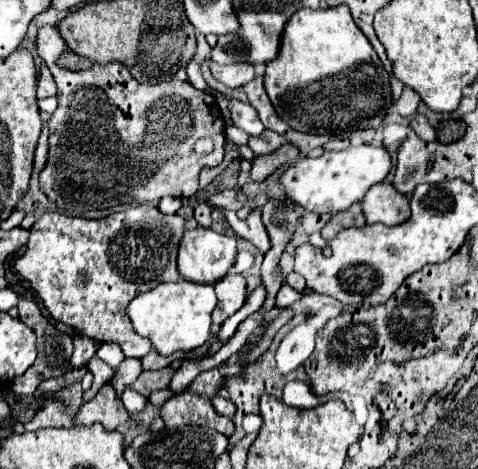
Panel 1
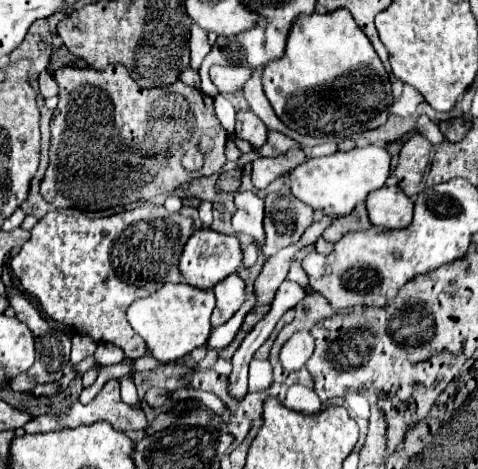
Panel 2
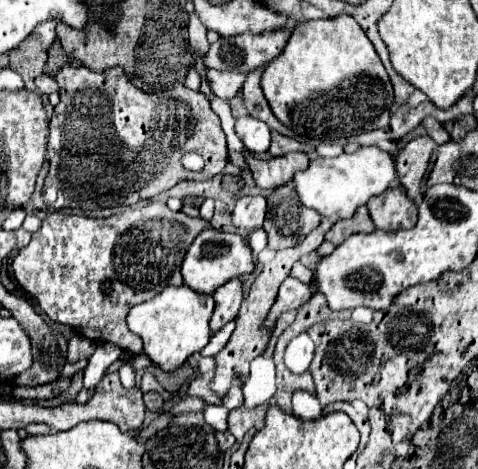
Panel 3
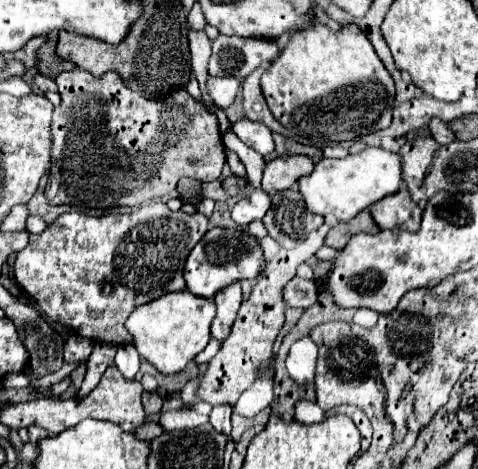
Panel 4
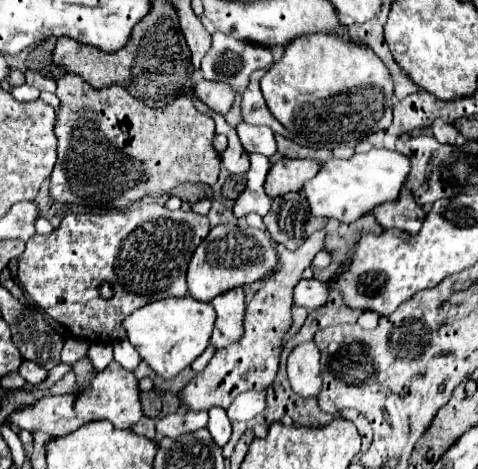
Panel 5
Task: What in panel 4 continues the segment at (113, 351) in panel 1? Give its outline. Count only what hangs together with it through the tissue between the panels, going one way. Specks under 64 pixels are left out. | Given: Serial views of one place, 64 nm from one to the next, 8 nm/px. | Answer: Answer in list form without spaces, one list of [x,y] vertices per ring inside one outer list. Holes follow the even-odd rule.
[[[100,342],[94,346],[90,358],[86,361],[86,374],[77,395],[83,398],[98,385],[106,368],[114,362],[116,356],[116,346]],[[112,358],[112,360],[110,360]]]

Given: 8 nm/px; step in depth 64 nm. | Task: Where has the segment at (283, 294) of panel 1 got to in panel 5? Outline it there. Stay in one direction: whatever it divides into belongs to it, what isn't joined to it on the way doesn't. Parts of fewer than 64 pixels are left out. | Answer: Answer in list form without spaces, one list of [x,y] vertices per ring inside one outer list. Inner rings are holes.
[[[302,278],[294,288],[294,302],[308,310],[322,306],[326,302],[326,296],[328,296],[328,284],[318,282],[314,278],[310,278],[310,280]]]

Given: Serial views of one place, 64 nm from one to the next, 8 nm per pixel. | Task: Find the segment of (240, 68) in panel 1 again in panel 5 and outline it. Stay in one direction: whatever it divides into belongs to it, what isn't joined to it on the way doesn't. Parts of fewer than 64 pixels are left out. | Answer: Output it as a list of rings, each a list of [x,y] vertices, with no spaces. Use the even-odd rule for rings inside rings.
[[[198,78],[196,82],[196,94],[214,110],[226,114],[234,102],[234,92],[226,84],[216,84],[204,78]]]

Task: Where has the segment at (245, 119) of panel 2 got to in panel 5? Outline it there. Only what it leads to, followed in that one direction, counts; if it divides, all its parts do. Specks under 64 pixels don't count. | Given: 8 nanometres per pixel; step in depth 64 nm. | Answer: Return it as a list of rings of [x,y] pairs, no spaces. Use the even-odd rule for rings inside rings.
[[[238,124],[236,132],[246,152],[258,152],[264,156],[276,154],[274,132],[268,126],[252,126],[252,124]]]

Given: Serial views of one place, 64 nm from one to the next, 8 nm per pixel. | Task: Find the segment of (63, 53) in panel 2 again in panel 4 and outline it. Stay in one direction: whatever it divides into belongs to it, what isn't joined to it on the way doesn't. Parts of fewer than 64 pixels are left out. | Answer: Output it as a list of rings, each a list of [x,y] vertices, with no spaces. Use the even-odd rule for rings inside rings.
[[[50,34],[50,38],[46,40],[46,44],[40,48],[38,58],[40,58],[40,60],[38,60],[38,70],[40,70],[40,74],[44,74],[44,76],[48,74],[50,78],[56,78],[60,72],[68,70],[66,62],[56,56],[56,34],[54,34],[54,36]]]

